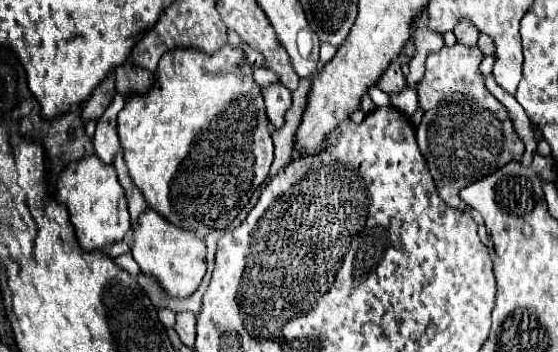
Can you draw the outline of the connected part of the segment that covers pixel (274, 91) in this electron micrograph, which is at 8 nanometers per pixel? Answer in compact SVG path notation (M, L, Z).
M271 84L271 86L263 86L261 88L261 96L265 100L265 108L267 108L269 122L273 126L279 126L285 110L289 108L291 92L287 88L283 88L281 84Z

